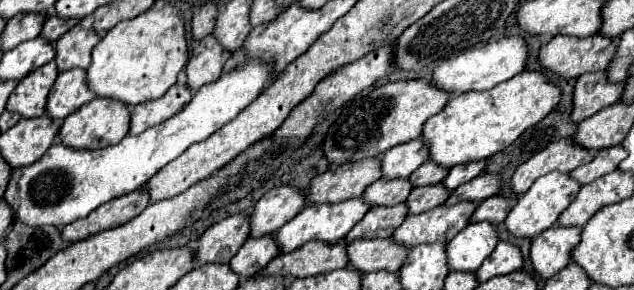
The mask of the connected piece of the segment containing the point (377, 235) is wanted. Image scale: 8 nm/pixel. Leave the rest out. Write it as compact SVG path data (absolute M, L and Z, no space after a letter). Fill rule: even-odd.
M394 205L394 207L372 207L360 223L348 233L346 241L364 239L388 239L392 231L406 219L406 205Z

